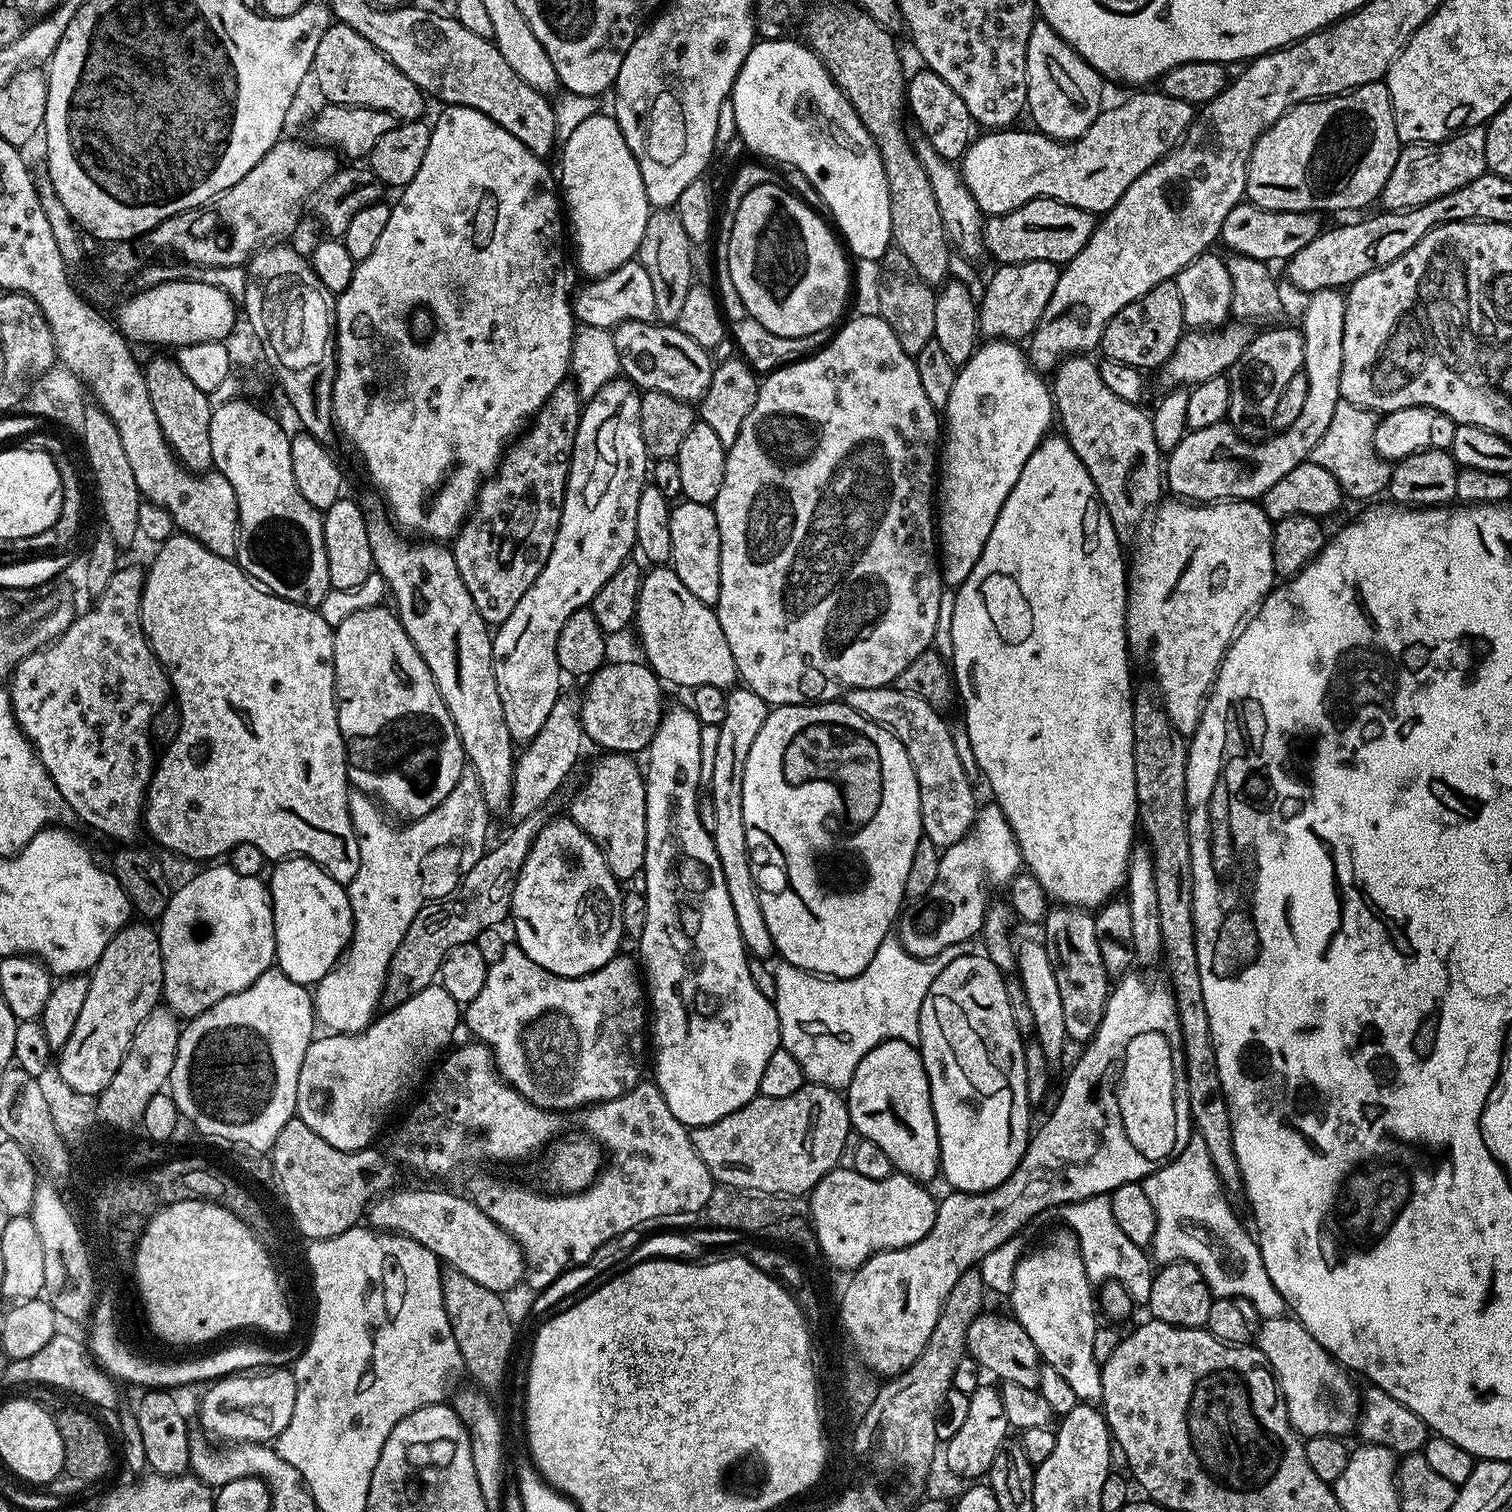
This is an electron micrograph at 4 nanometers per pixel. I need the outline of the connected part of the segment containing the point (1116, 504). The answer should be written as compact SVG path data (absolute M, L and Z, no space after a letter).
M1084 354L1061 359L1054 372L1056 381L1050 384L1054 412L1058 424L1064 427L1063 439L1078 454L1082 466L1086 466L1086 474L1094 482L1117 538L1121 545L1128 546L1144 515L1146 520L1161 503L1162 453L1158 442L1154 442L1151 415L1143 412L1140 404L1131 404L1118 398L1118 394L1110 394L1106 382L1102 382L1097 361L1088 359L1092 358Z

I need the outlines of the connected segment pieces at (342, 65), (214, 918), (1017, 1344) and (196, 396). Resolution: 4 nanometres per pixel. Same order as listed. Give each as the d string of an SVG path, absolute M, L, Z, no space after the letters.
M333 22L322 34L318 50L314 50L311 75L314 80L316 76L316 84L325 96L323 99L329 104L342 104L350 108L381 108L392 113L400 122L418 120L425 115L425 93L418 86L414 86L414 82L410 82L410 78L406 78L406 74L402 74L402 70L391 64L373 44L366 42L366 38L358 34L358 30L350 30L350 26L345 24Z
M213 863L171 893L165 912L158 919L158 935L164 963L163 1003L180 1018L202 1014L210 1010L210 1006L222 1002L222 998L246 990L246 986L273 967L275 932L269 885L260 876L238 874L231 863Z
M985 1311L970 1322L970 1330L966 1334L968 1343L966 1352L975 1360L981 1369L993 1372L1004 1384L1017 1384L1030 1386L1034 1389L1040 1387L1040 1370L1042 1361L1034 1342L1030 1342L1030 1334L1022 1330L1022 1326L1011 1315L995 1316Z
M171 355L156 356L144 367L146 386L150 390L150 402L154 402L154 414L158 414L158 426L162 426L162 434L168 439L168 444L176 454L176 459L184 467L197 474L203 474L212 468L212 451L210 450L210 418L214 407L209 393L198 390L190 378L186 378L186 370Z

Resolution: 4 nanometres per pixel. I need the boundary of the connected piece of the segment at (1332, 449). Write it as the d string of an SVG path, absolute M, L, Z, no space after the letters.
M1341 399L1335 407L1330 427L1322 440L1311 452L1309 459L1316 465L1322 466L1341 484L1341 491L1349 501L1364 500L1372 502L1377 499L1379 492L1383 493L1390 482L1392 464L1383 460L1374 450L1374 430L1376 429L1377 413L1371 408L1363 408Z

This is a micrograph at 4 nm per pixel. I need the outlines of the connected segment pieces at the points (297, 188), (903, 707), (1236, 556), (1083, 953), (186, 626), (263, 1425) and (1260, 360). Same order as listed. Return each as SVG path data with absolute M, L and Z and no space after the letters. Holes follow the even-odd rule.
M288 138L280 139L274 147L266 150L258 166L254 166L254 170L250 170L246 178L242 178L234 186L220 192L214 199L207 200L205 204L166 218L146 233L142 243L152 252L173 252L188 264L201 264L200 268L204 270L247 265L253 252L267 245L273 238L288 238L284 236L290 235L300 224L304 203L308 199L311 201L320 188L326 186L338 171L338 164L336 164L338 156L333 149L315 142L307 143L303 144L300 140L288 140Z
M889 686L887 688L851 688L849 692L845 692L842 697L843 703L856 711L856 715L864 716L867 720L871 720L874 724L879 724L883 731L889 732L890 734L894 734L894 738L898 742L902 742L902 746L904 747L904 755L910 758L910 762L912 763L912 775L918 782L918 798L920 799L920 826L923 832L923 835L930 841L934 842L937 848L943 850L948 848L954 842L958 842L964 836L969 835L971 833L975 823L976 823L976 814L978 811L978 803L976 804L976 792L972 789L972 784L970 781L970 774L966 769L962 766L962 758L958 758L958 750L954 750L954 738L952 737L952 728L950 724L947 724L946 721L943 720L941 713L938 711L936 707L934 707L930 702L926 702L922 698L918 698L914 694L910 694L909 692L903 692L902 690L898 690L894 686Z
M1168 498L1155 509L1151 517L1152 529L1144 540L1144 545L1136 552L1136 557L1131 557L1126 568L1128 577L1128 605L1124 615L1124 629L1128 635L1128 647L1133 653L1144 656L1148 652L1148 660L1152 663L1152 672L1156 675L1154 681L1158 689L1158 695L1166 714L1174 722L1174 726L1186 738L1191 738L1200 721L1200 712L1204 709L1204 702L1208 693L1212 691L1212 683L1216 680L1216 672L1224 656L1228 653L1228 647L1236 639L1236 633L1241 631L1249 614L1255 613L1264 601L1265 596L1272 591L1278 577L1274 570L1274 558L1272 557L1272 526L1263 507L1255 500L1218 500L1215 502L1185 502L1180 498Z
M1067 906L1049 907L1042 921L1042 943L1050 958L1050 966L1054 966L1054 978L1058 978L1058 991L1062 993L1062 1014L1066 1017L1066 1034L1072 1042L1092 1039L1102 1022L1110 991L1110 977L1106 966L1102 966L1102 950L1098 950L1095 921L1091 911Z
M174 534L169 540L159 545L156 557L152 560L152 569L147 569L144 578L144 589L142 590L142 598L140 599L140 621L142 622L142 630L144 637L148 640L148 644L152 647L152 652L160 660L165 672L168 674L168 682L171 691L174 693L174 700L180 703L180 729L176 732L176 737L172 740L172 745L164 752L164 757L155 761L152 769L152 781L148 784L148 794L144 798L144 814L142 817L143 827L148 828L148 832L161 844L164 848L169 848L172 852L177 852L180 856L185 856L188 860L204 860L208 862L215 861L217 858L224 858L231 853L233 848L237 848L239 844L253 844L258 846L258 850L262 850L262 854L272 862L279 862L285 857L304 856L306 859L313 860L318 866L328 872L330 878L334 878L342 885L348 885L354 878L354 874L358 874L358 866L360 865L360 855L358 854L358 838L354 834L354 826L350 822L350 810L348 809L348 797L350 795L350 785L348 782L348 756L344 753L344 739L340 733L338 726L338 710L336 709L336 675L334 674L334 631L333 625L328 625L328 620L315 608L308 608L305 604L295 604L286 598L276 596L274 593L265 590L261 585L257 584L247 572L240 569L240 565L235 559L227 560L218 554L214 554L210 550L206 550L206 546L202 546L202 542L198 542L192 536L183 534Z
M287 1367L228 1375L209 1383L207 1388L208 1393L200 1400L200 1424L217 1441L232 1440L228 1442L233 1445L275 1441L294 1414L296 1379Z
M1299 327L1276 328L1273 332L1260 332L1249 339L1246 350L1234 362L1226 373L1228 381L1228 415L1227 423L1245 440L1258 441L1265 439L1272 428L1274 409L1286 382L1304 367L1302 346L1304 339ZM1265 431L1265 432L1264 432Z

